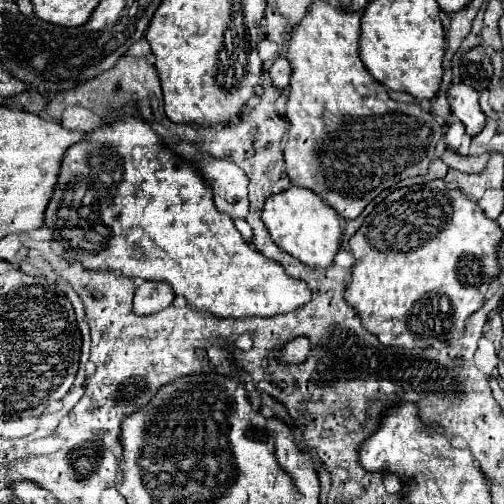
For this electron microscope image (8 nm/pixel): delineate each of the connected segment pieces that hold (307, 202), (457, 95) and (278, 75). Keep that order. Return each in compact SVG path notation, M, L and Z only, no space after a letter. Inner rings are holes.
M291 186L279 194L271 194L263 204L261 220L273 242L293 258L315 268L329 268L333 264L333 256L339 250L341 220L337 212L327 206L315 192Z
M451 84L447 90L451 112L465 124L467 134L475 136L483 130L487 118L479 108L479 92L467 84Z
M279 56L275 62L273 62L273 66L271 66L271 70L269 70L269 78L271 78L271 82L273 82L273 86L277 88L277 90L287 90L287 86L289 86L289 76L291 76L291 66L289 66L289 62L285 60L285 56Z

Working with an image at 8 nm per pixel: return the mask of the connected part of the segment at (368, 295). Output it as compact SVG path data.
M443 180L399 188L379 202L351 236L349 248L355 256L355 266L343 298L357 310L363 326L385 346L425 348L437 342L457 340L463 334L465 320L483 306L489 284L501 270L495 248L501 238L503 234L497 222L485 218L477 202L459 190L447 188Z

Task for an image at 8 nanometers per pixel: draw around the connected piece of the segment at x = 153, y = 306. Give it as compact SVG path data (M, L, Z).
M143 282L135 290L135 300L133 300L133 310L135 314L157 314L159 310L165 310L171 306L175 294L169 284L165 282Z

